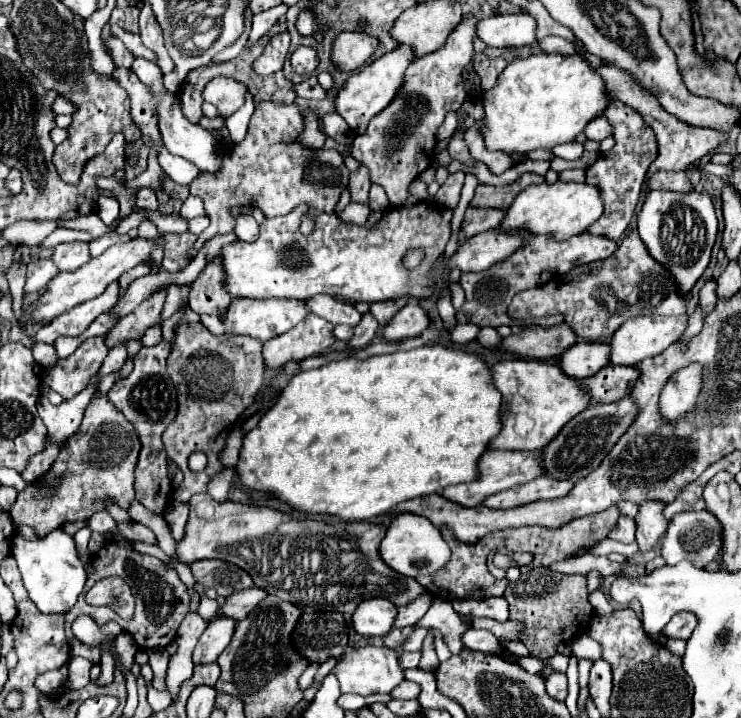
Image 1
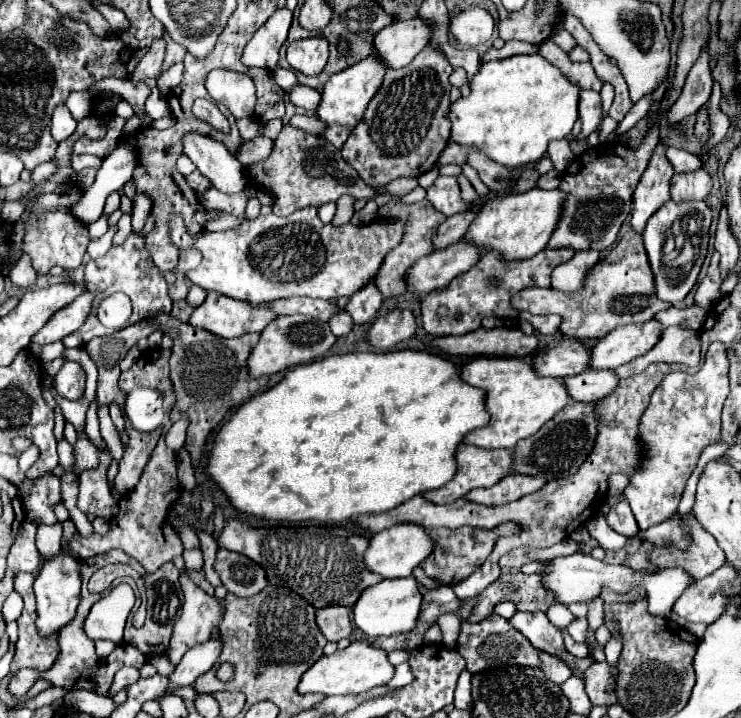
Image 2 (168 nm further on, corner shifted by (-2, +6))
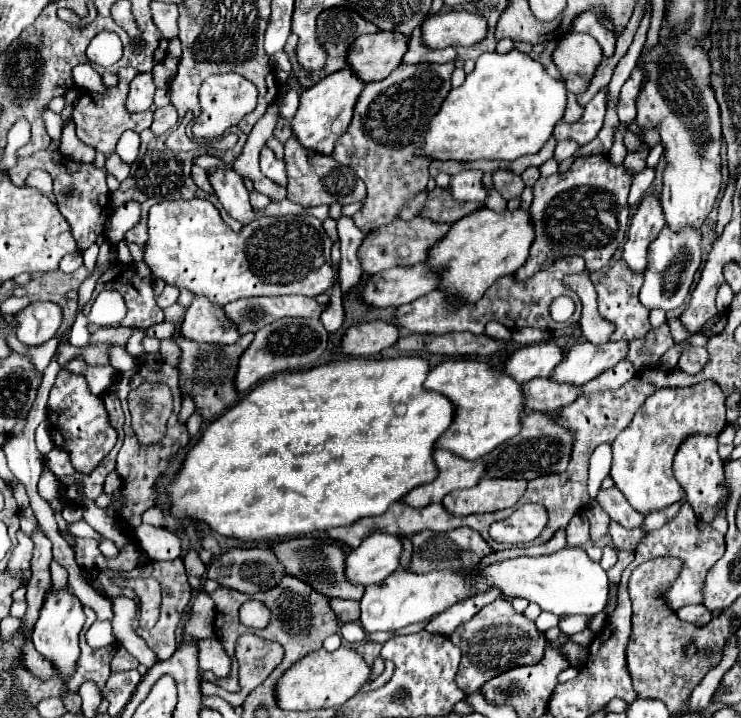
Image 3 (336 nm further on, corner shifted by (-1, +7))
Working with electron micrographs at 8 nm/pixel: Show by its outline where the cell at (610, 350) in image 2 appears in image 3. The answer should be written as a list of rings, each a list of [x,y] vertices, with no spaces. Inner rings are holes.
[[[589,341],[573,345],[559,367],[551,373],[551,379],[555,383],[571,383],[571,385],[585,385],[587,381],[595,379],[595,375],[601,375],[603,371],[617,365],[627,355],[627,343],[607,343],[607,345],[593,345]]]

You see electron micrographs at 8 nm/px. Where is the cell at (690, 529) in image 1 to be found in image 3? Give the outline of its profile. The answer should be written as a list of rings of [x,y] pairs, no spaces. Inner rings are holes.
[[[611,521],[609,523],[609,535],[611,535],[611,539],[613,539],[613,543],[615,543],[617,549],[635,551],[635,547],[643,539],[645,531],[641,531],[641,529],[625,529],[619,523]]]

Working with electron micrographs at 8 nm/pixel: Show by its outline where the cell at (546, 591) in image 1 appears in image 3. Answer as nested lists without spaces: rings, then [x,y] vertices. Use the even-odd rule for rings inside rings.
[[[367,641],[367,643],[363,645],[363,657],[370,666],[372,666],[375,657],[380,654],[380,651],[381,645],[375,643],[375,641]]]

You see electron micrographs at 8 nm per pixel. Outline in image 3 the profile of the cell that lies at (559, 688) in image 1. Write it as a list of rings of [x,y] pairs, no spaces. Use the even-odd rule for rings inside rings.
[[[495,599],[485,605],[471,621],[459,625],[451,635],[451,641],[463,651],[459,671],[455,675],[455,683],[465,693],[475,693],[495,675],[519,667],[519,665],[535,665],[545,655],[545,635],[537,629],[533,621],[525,615],[517,613],[507,599]]]

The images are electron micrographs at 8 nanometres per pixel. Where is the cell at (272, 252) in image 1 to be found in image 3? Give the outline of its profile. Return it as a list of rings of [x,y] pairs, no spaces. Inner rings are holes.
[[[207,199],[191,201],[161,201],[149,209],[147,217],[147,245],[143,247],[143,259],[151,267],[155,277],[179,289],[191,291],[195,297],[207,297],[215,305],[227,305],[241,297],[257,295],[307,295],[315,297],[331,289],[337,275],[331,263],[331,239],[327,237],[319,219],[311,215],[285,215],[269,217],[263,215],[243,227],[239,233],[231,231],[219,211]]]

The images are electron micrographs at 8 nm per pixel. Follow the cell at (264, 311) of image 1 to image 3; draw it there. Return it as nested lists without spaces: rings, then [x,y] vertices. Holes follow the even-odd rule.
[[[195,297],[187,307],[181,335],[197,343],[213,345],[231,345],[239,339],[237,329],[225,317],[223,309],[205,297]]]

